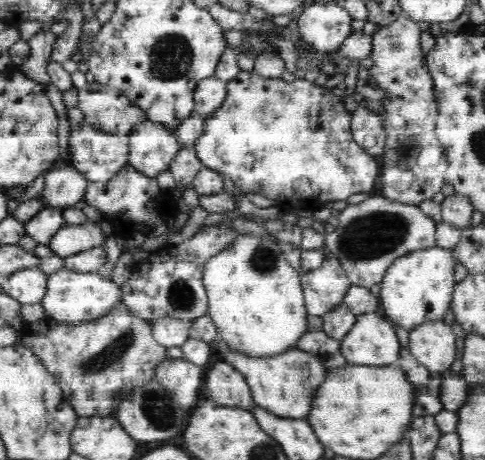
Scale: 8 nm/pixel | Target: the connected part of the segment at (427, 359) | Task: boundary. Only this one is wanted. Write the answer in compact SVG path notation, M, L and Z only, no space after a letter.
M444 321L421 325L409 333L409 354L433 375L450 372L450 365L456 361L459 348L452 328Z

